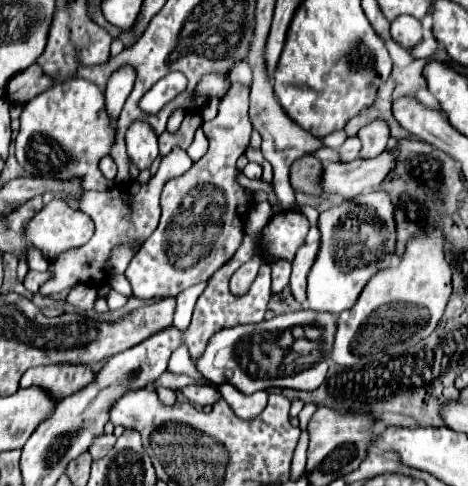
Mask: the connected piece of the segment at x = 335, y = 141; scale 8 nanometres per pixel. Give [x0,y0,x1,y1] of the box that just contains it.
[319,130,347,149]

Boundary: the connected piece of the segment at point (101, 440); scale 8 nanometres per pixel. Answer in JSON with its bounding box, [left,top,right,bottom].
[90,435,116,459]

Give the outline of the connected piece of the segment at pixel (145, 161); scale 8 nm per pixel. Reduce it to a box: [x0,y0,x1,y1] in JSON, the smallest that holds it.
[126,121,158,169]

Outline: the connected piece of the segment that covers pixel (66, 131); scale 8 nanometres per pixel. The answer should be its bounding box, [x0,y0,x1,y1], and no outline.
[16,77,116,191]

